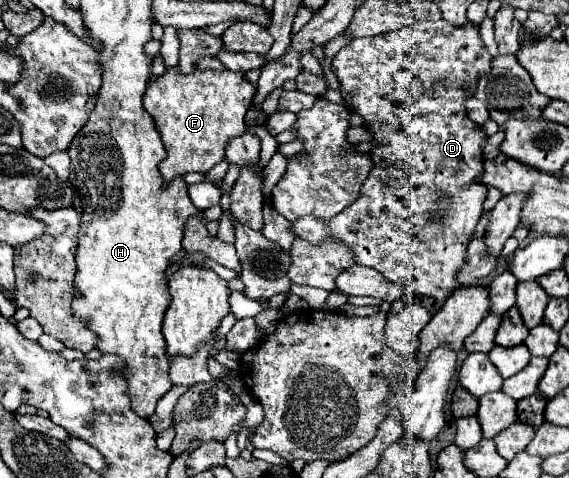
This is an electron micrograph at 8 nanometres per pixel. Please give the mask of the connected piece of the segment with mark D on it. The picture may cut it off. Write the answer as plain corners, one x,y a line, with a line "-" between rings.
446,20
418,22
414,26
406,26
406,28
400,28
400,30
394,30
394,32
386,32
386,34
378,34
378,36
366,36
366,38
354,38
348,46
344,46
332,58
331,69
338,82
340,82
340,94
342,94
348,110
362,116
362,120
364,120
362,128
366,128
372,134
374,148
370,150
370,160
374,162
374,168
370,170
370,174
368,174
368,178
362,186
362,194
356,198
356,202
352,202
352,206
342,210
336,218
332,218
330,222
322,222
322,220
316,220
316,218
300,218
292,226
296,236
306,238
312,244
318,244
322,238
326,238
330,234
336,236
338,240
346,242
354,250
356,264
378,270
388,282
406,286
408,290
412,290
415,296
434,298
438,302
446,302
446,298
450,294
454,294
454,290
456,290
458,270
462,268
462,262
466,262
466,248
468,248
470,238
474,236
476,224
482,216
482,204
484,204
486,194
488,194
488,188
478,182
478,178
482,176
482,166
484,166
482,148
484,148
488,136
486,136
486,132
482,130
480,124
476,124
468,118
468,112
466,112
466,100
474,96
474,86
478,84
478,78
482,74
486,74
490,70
490,64
492,64
492,56
490,56
488,48
484,46
478,30
480,28
474,26
472,22
466,22
466,26
454,26

